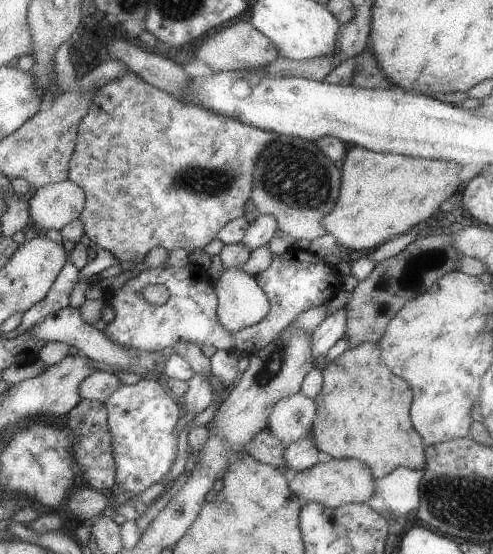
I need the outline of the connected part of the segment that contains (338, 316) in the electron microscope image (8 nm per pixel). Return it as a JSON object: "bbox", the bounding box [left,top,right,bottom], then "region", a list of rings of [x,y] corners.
{"bbox":[310,305,346,361],"region":[[[343,305],[324,318],[324,321],[312,331],[310,337],[310,355],[316,361],[318,355],[324,355],[344,333],[346,327],[346,307]]]}

